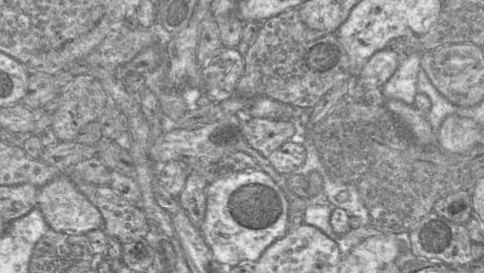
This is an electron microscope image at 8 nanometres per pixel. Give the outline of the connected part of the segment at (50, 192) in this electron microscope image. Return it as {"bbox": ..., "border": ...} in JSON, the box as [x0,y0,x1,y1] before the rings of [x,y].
{"bbox":[37,176,103,234],"border":[[[59,176],[39,188],[37,207],[47,225],[57,232],[86,234],[103,227],[103,218],[97,207],[77,188],[67,176]]]}

